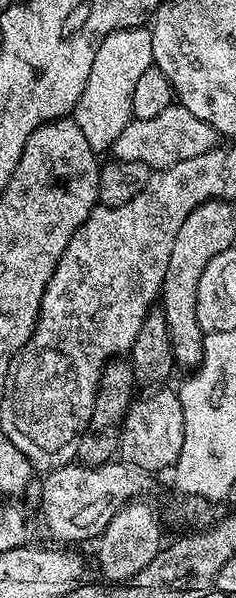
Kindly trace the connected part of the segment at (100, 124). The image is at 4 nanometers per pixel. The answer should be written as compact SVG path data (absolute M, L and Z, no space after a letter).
M145 25L112 32L100 44L96 60L92 60L92 72L88 72L84 92L72 111L74 122L80 132L84 132L84 140L88 140L95 152L109 151L116 136L120 136L131 122L133 88L136 80L152 66L153 60L152 36Z

